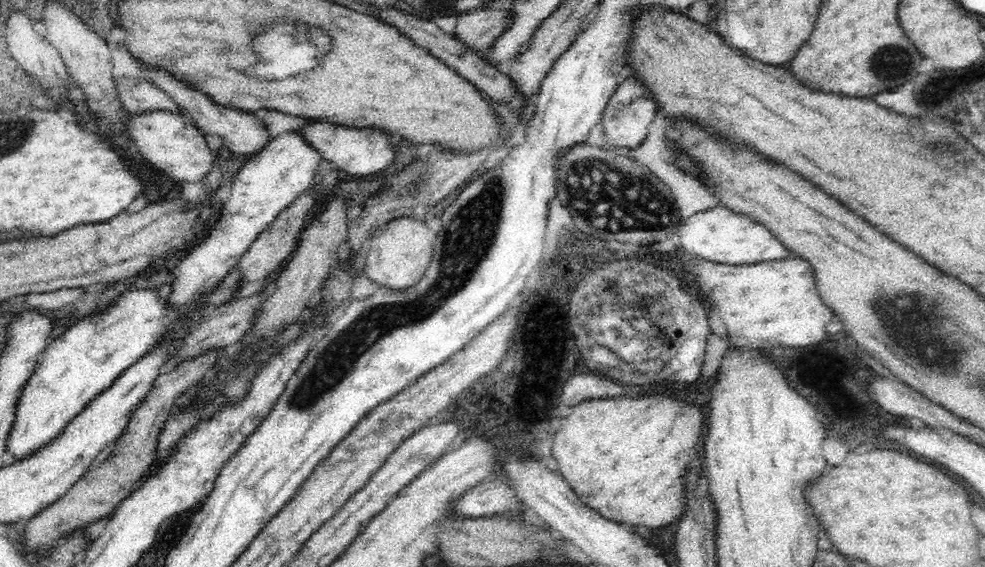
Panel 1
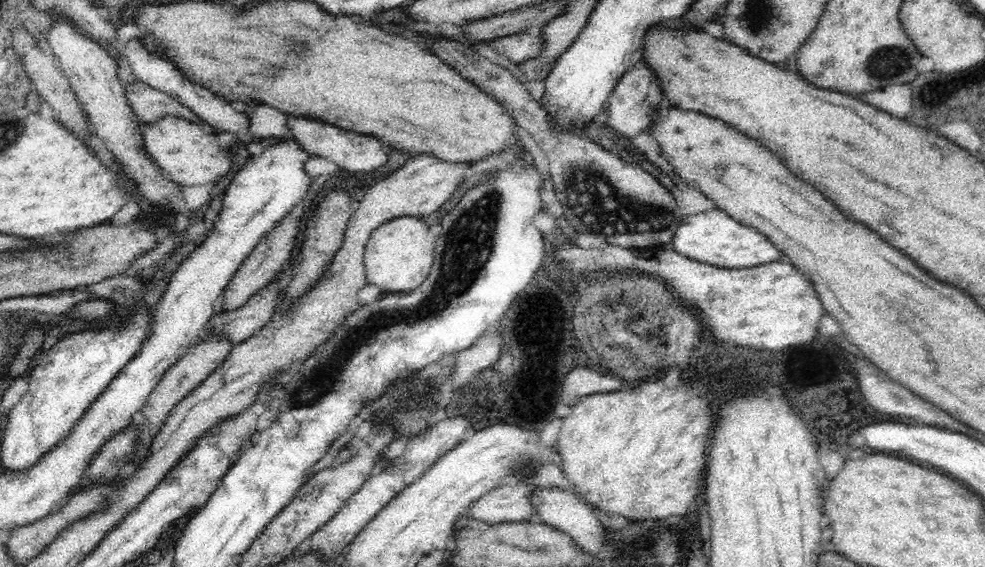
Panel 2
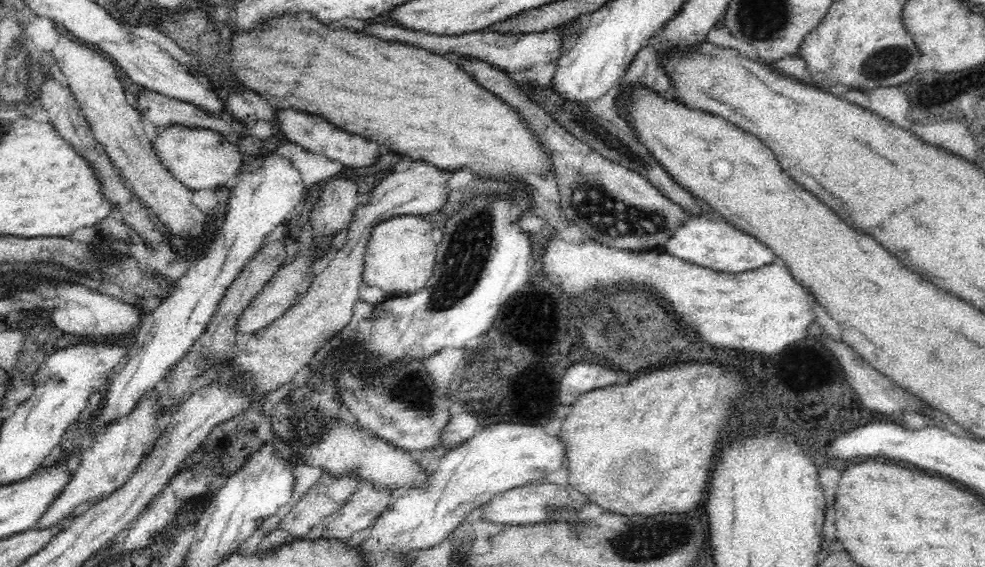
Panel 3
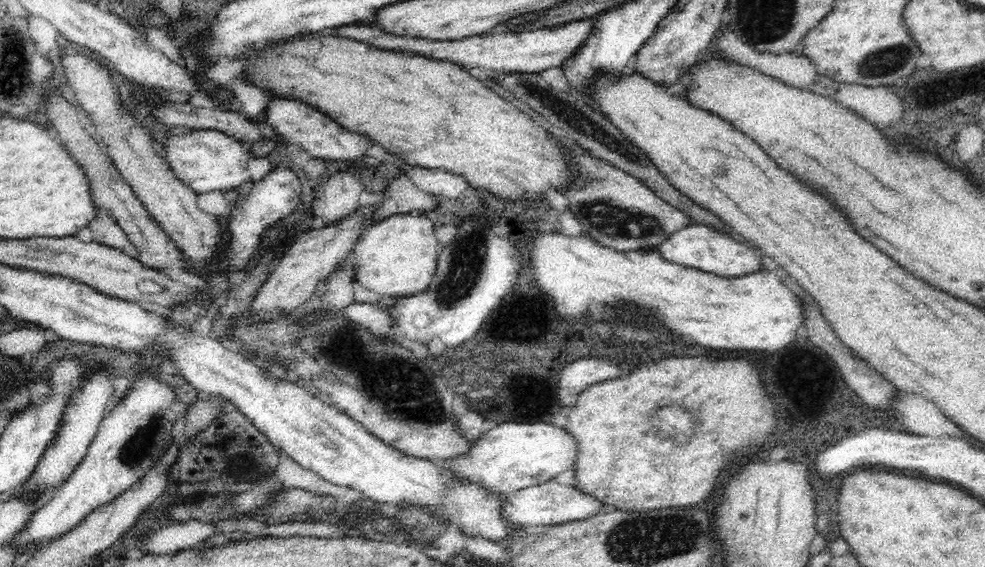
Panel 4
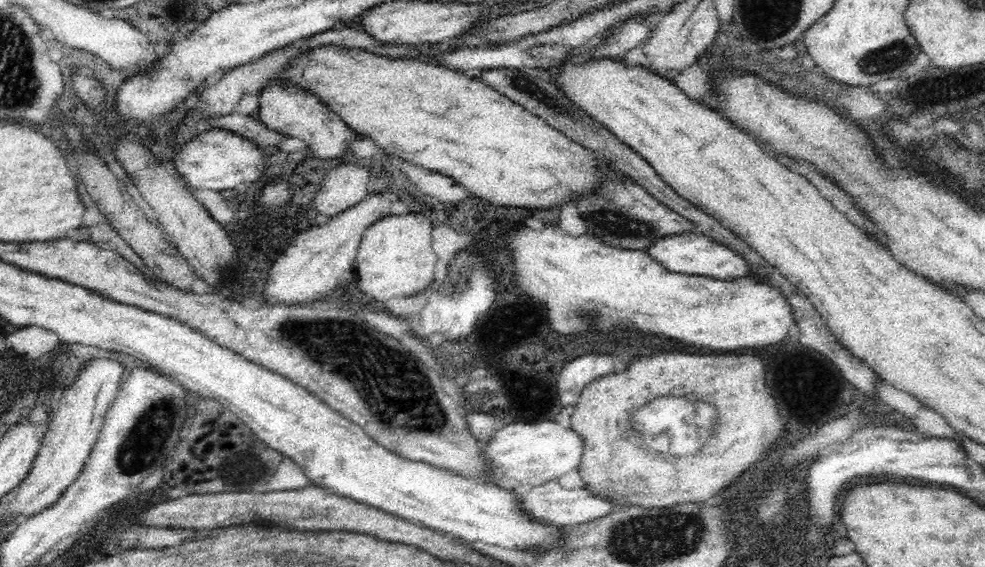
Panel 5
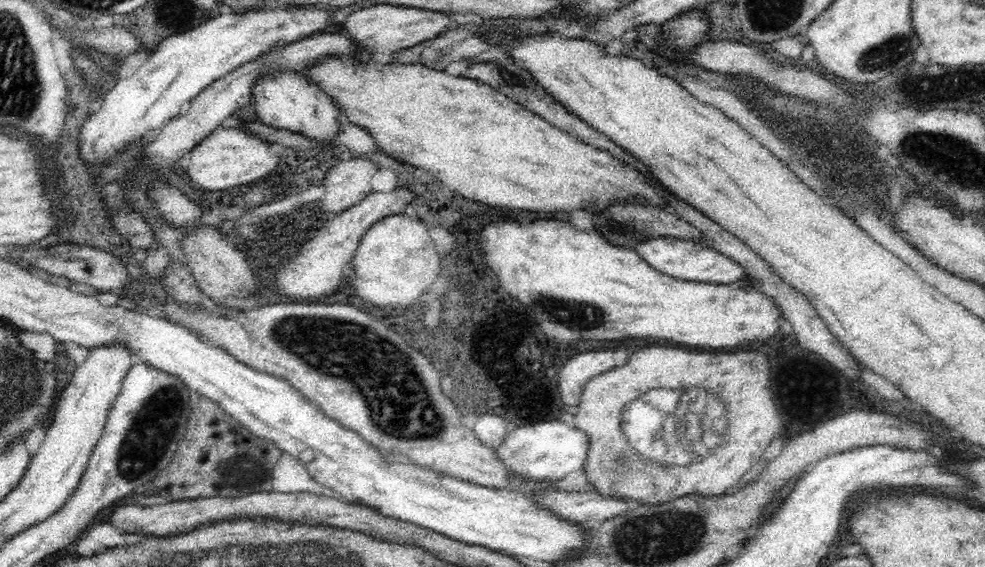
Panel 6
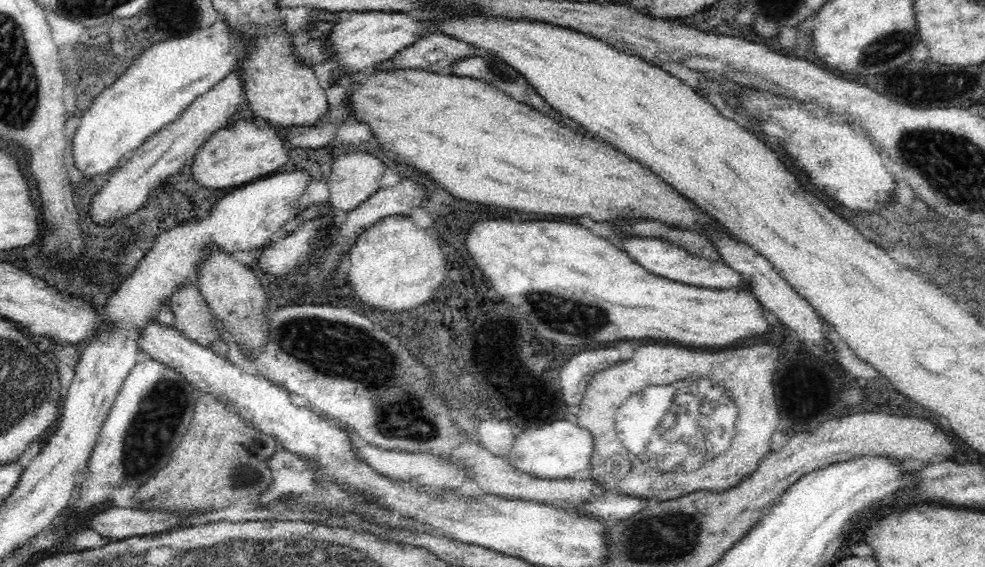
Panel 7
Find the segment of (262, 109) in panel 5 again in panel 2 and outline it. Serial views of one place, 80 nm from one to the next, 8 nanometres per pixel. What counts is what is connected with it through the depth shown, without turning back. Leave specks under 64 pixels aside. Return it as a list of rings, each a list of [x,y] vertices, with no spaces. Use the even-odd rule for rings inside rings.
[[[287,115],[291,137],[309,154],[335,162],[339,168],[348,172],[372,172],[384,166],[388,160],[388,146],[370,136],[356,131],[343,130],[319,119]]]

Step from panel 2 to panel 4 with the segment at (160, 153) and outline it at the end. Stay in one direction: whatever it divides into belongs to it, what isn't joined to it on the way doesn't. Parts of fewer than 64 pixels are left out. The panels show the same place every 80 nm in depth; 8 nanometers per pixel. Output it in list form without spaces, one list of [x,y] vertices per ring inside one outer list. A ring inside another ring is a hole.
[[[196,130],[192,134],[182,132],[178,136],[170,134],[166,140],[166,154],[172,172],[197,194],[230,190],[252,178],[246,166],[250,158],[255,158],[254,152],[249,145],[218,130]]]

